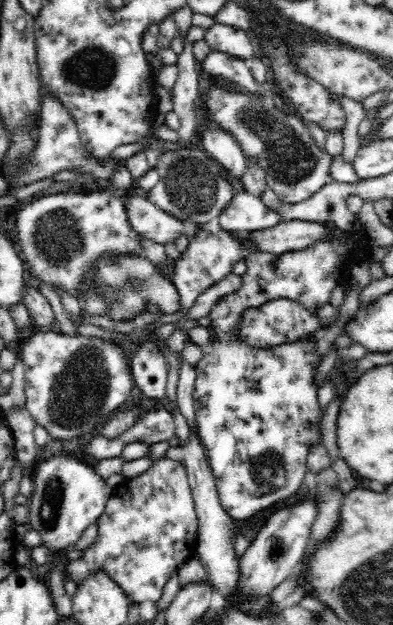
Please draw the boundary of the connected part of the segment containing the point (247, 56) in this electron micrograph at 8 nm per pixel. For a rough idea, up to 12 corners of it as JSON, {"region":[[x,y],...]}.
{"region":[[215,22],[203,39],[211,51],[246,62],[253,45],[243,30]]}

